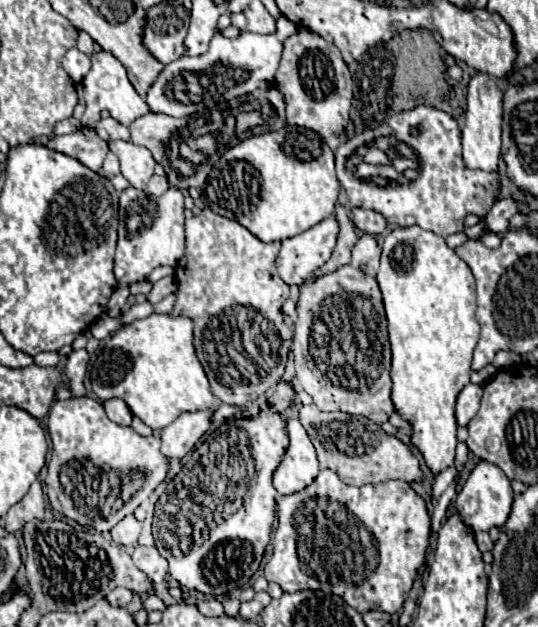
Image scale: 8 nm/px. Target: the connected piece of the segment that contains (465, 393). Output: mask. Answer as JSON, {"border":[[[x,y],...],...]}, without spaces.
{"border":[[[469,383],[457,397],[457,407],[455,407],[455,417],[457,417],[457,425],[467,427],[469,421],[475,417],[475,413],[479,411],[479,401],[481,401],[481,393],[483,389],[479,385]]]}

